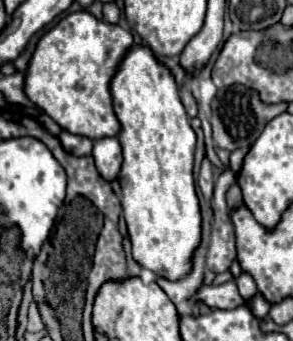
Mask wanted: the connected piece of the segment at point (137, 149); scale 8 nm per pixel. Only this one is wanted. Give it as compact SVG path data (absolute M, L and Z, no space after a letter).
M133 45L121 61L113 83L111 95L117 119L121 121L121 143L123 162L119 173L121 185L122 215L127 223L133 259L153 271L157 277L179 281L185 279L193 269L193 253L201 245L201 207L195 193L193 181L193 153L195 153L195 131L189 125L189 117L179 99L179 91L173 75L165 69L151 49Z

